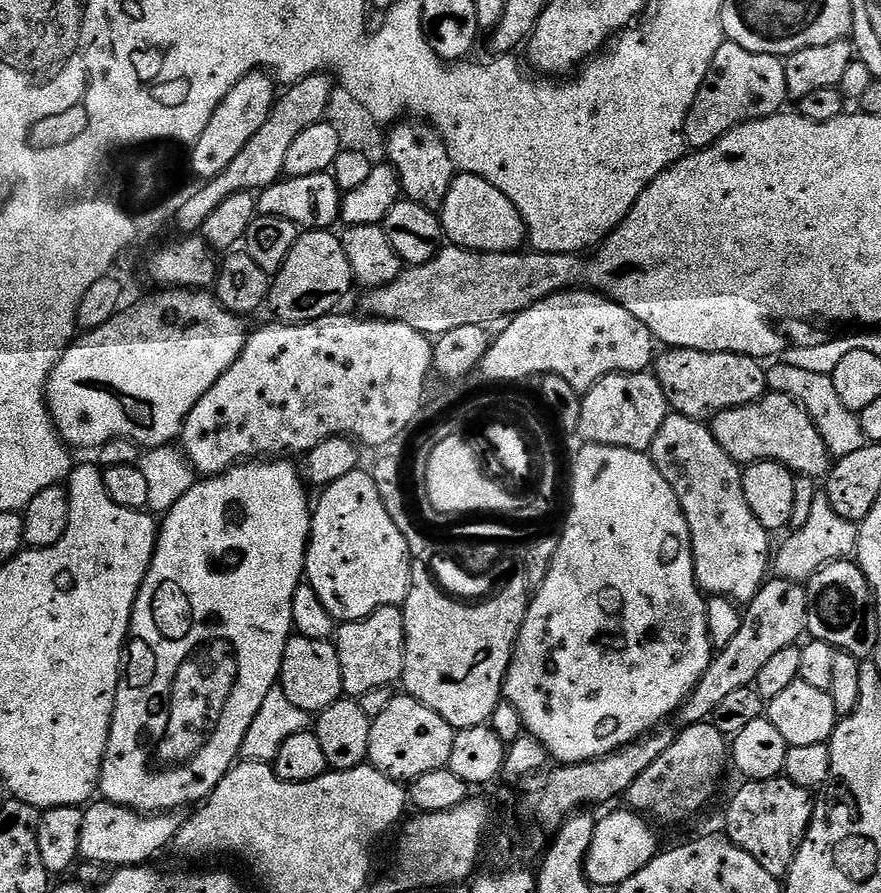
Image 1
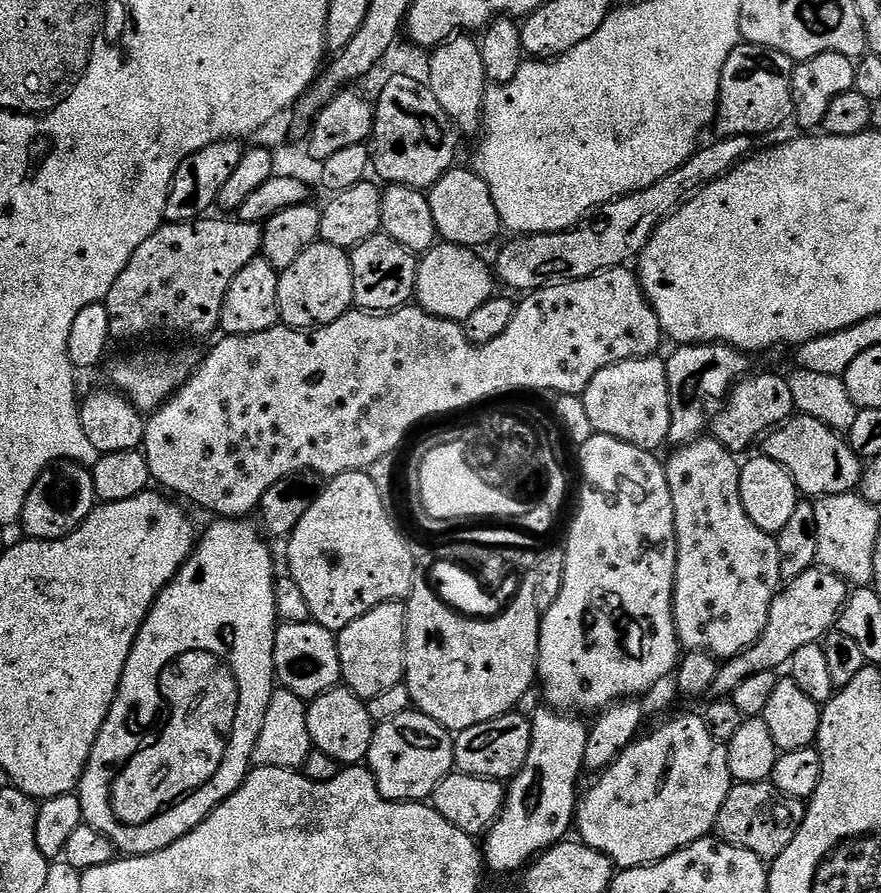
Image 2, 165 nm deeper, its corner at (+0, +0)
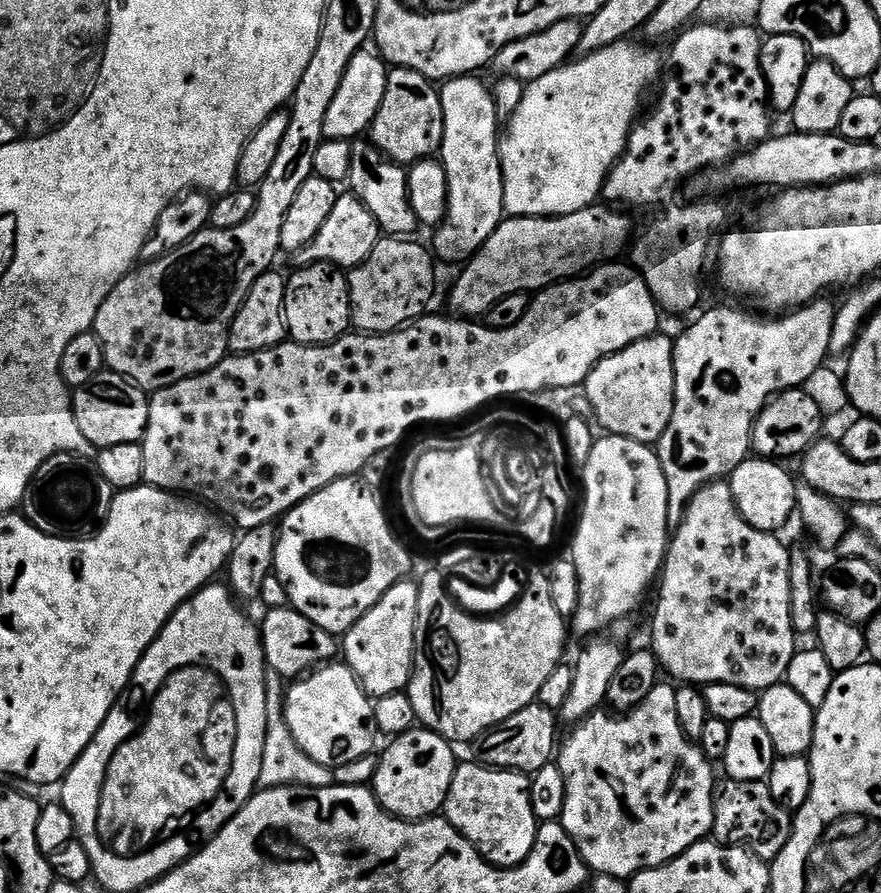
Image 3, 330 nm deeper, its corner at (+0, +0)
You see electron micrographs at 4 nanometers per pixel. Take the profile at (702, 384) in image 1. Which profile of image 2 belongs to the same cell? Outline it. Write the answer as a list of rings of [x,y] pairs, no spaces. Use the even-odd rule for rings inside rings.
[[[760,372],[757,376],[745,375],[732,385],[731,392],[723,401],[720,413],[713,415],[710,420],[711,439],[717,440],[726,450],[733,454],[741,454],[752,443],[759,441],[761,437],[779,428],[780,425],[792,419],[796,412],[794,394],[790,394],[790,386],[782,375],[775,376],[772,372]]]

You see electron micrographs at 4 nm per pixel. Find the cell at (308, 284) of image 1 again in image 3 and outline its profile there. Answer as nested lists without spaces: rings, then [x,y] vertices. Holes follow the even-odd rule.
[[[305,264],[287,277],[284,321],[288,336],[298,344],[333,344],[349,331],[352,303],[348,277],[332,264]]]

